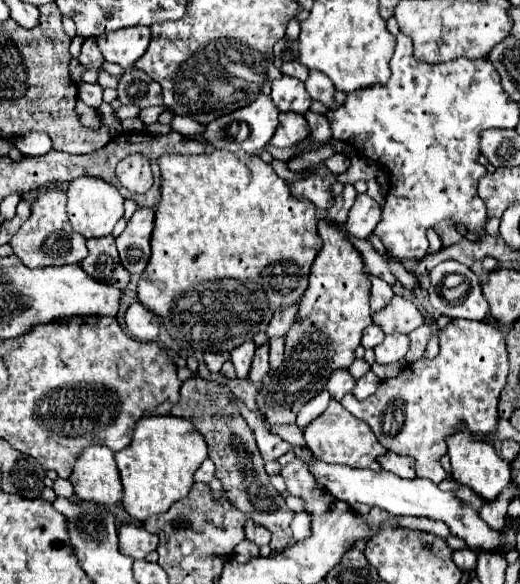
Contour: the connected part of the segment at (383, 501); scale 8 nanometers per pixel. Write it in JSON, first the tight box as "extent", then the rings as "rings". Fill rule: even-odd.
{"extent":[306,458,502,552],"rings":[[[312,458],[312,462],[306,462],[314,478],[324,484],[324,488],[338,500],[354,506],[356,502],[366,504],[366,506],[378,506],[386,510],[388,514],[394,516],[420,516],[420,518],[432,518],[432,520],[442,520],[448,528],[450,534],[458,536],[464,540],[464,544],[478,552],[498,552],[502,538],[498,530],[492,530],[480,516],[474,512],[474,508],[466,508],[452,492],[442,492],[434,482],[424,480],[424,478],[414,478],[414,480],[404,480],[400,476],[394,476],[386,470],[358,470],[350,466],[338,466],[338,464],[324,464],[318,458]]]}

